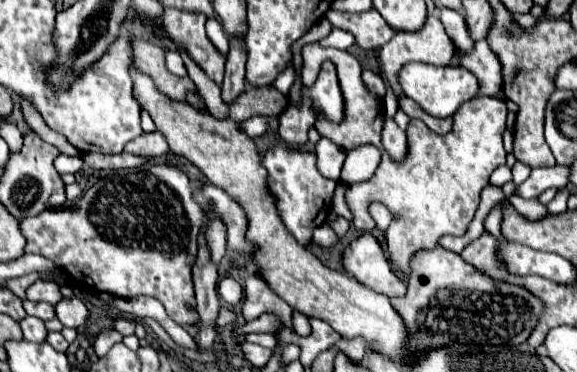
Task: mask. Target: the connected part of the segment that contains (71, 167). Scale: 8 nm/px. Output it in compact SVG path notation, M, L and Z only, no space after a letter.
M58 155L54 159L54 167L60 175L64 173L76 173L82 167L82 159L80 157L68 157L68 155Z

